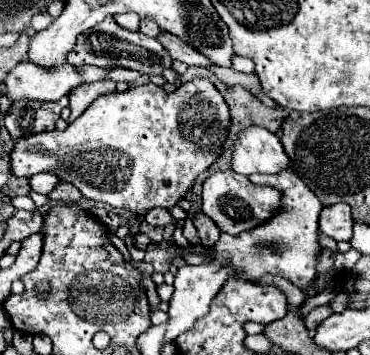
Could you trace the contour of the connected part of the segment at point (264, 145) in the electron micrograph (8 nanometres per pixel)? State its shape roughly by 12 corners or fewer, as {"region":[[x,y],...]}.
{"region":[[250,126],[232,146],[232,170],[244,176],[288,168],[280,138]]}

